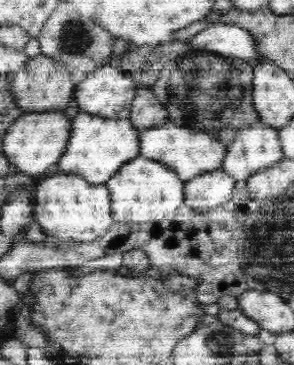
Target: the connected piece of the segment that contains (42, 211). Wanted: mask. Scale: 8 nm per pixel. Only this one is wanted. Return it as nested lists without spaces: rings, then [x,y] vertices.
[[[57,172],[52,177],[45,177],[33,195],[34,221],[46,235],[55,235],[62,241],[88,243],[102,237],[113,221],[111,193],[106,184],[86,181],[74,173]]]

